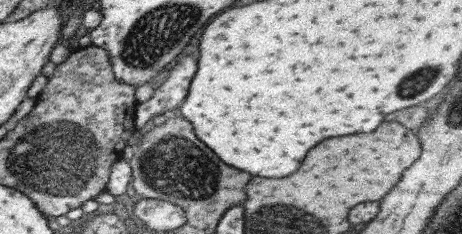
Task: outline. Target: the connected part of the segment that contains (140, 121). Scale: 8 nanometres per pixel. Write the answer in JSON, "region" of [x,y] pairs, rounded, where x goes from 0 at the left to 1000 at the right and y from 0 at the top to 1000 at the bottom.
{"region":[[[405,235],[374,295],[366,299],[357,346],[331,385],[323,423],[294,449],[290,466],[292,551],[307,547],[314,521],[335,491],[348,491],[355,474],[383,457],[396,432],[396,415],[405,406],[405,372],[409,372],[409,346],[413,346],[422,295],[426,295],[422,244]]]}

